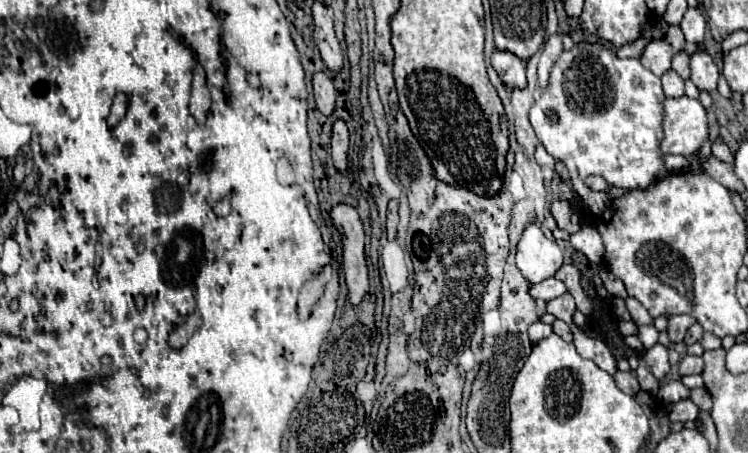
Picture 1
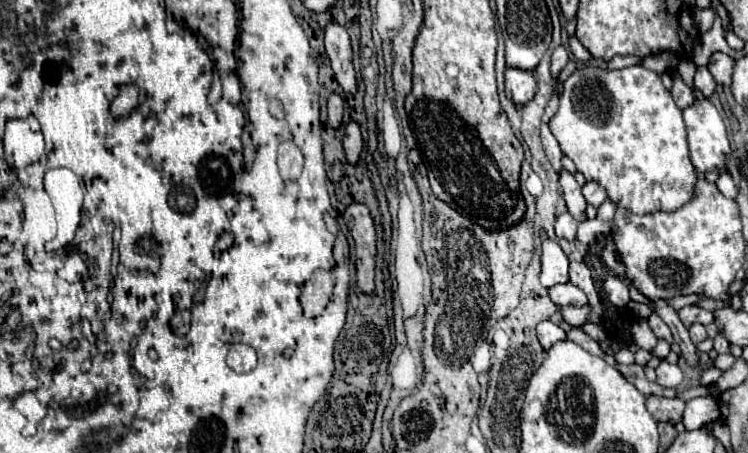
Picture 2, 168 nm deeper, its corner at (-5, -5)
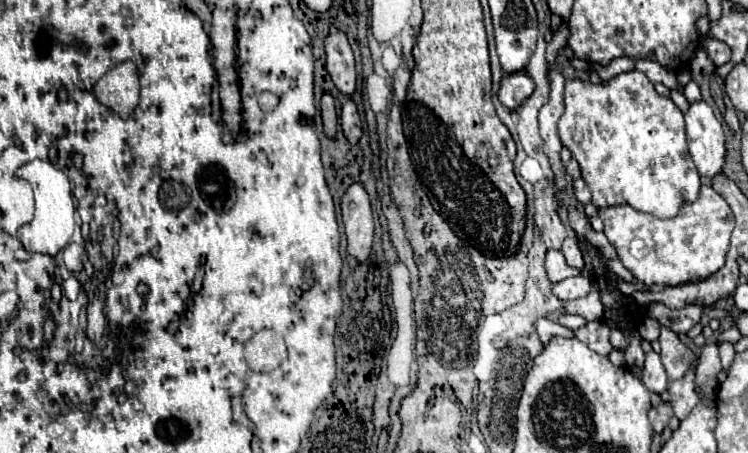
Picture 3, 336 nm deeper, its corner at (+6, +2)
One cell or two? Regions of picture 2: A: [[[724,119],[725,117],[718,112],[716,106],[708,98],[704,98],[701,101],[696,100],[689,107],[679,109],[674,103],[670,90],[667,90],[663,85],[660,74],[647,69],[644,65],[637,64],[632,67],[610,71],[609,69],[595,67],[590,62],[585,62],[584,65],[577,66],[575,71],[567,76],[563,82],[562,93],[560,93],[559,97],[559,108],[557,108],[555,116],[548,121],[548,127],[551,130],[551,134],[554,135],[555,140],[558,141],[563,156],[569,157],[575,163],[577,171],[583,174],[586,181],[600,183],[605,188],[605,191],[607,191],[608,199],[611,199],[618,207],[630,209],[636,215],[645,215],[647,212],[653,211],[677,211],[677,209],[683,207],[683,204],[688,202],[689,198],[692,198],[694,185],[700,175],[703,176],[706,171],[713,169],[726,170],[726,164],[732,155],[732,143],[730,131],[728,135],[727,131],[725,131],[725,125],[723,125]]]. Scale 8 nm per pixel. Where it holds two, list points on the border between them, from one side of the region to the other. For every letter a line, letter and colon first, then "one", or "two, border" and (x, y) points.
A: two, border (682, 109), (681, 115), (686, 132), (688, 157), (699, 175)

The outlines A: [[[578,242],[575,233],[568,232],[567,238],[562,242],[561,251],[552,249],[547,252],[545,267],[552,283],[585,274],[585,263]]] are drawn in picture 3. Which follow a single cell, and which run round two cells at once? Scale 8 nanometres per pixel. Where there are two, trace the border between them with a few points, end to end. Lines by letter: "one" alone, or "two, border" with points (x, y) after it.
A: two, border (561, 250), (569, 264), (583, 269)

